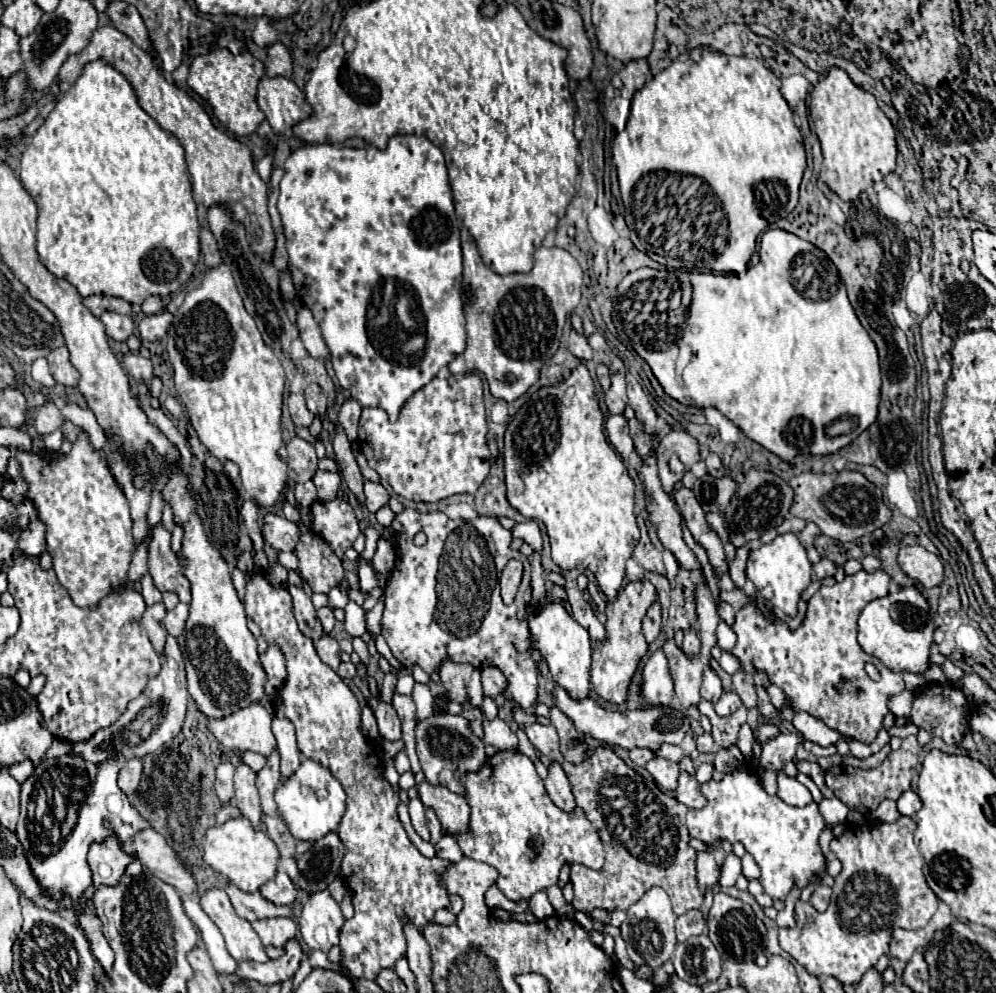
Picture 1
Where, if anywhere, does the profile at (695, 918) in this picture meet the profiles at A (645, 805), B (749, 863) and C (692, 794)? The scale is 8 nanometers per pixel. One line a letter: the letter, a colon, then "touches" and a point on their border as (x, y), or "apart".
A: touches (687, 911)
B: apart
C: apart

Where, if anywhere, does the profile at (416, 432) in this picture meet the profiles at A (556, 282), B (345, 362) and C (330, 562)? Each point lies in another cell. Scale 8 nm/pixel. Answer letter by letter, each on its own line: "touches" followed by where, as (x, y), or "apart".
A: touches (466, 372)
B: touches (403, 404)
C: apart

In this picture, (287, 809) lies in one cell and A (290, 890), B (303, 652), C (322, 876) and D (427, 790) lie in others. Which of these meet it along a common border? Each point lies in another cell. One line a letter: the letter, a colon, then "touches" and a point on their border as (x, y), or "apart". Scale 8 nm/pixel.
A: apart
B: touches (339, 783)
C: touches (323, 836)
D: apart

